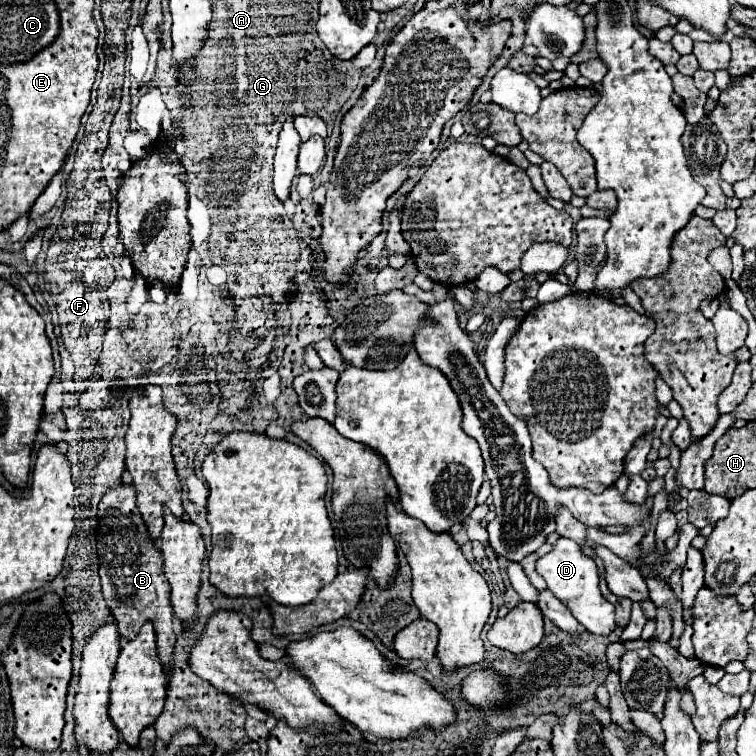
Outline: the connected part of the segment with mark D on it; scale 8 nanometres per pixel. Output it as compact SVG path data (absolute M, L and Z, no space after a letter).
M558 538L552 550L538 558L536 572L546 580L548 590L574 614L574 618L592 634L606 636L614 630L614 604L610 604L598 586L598 568L590 556L584 556L580 546L568 538Z

